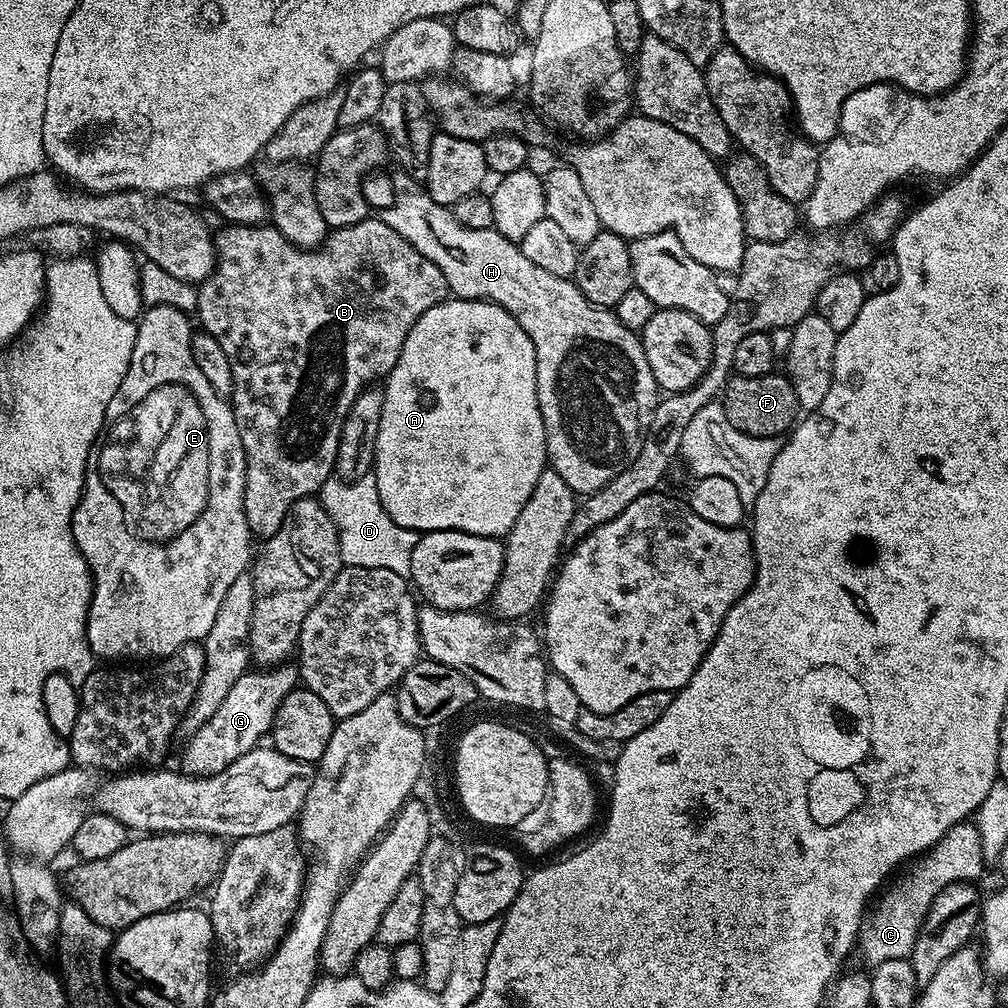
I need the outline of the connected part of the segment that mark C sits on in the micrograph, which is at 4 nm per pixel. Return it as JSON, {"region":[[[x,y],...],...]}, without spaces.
{"region":[[[965,822],[950,826],[950,830],[946,830],[940,841],[923,853],[912,866],[913,868],[892,889],[889,887],[875,901],[876,909],[874,904],[860,925],[858,948],[859,951],[864,951],[865,958],[870,962],[869,965],[909,959],[933,898],[951,884],[979,881],[978,878],[986,867],[986,861],[981,852],[981,842],[975,823]]]}

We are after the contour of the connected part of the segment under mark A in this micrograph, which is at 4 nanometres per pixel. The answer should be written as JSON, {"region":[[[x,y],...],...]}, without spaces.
{"region":[[[446,299],[414,322],[383,390],[374,475],[386,514],[417,534],[454,530],[507,537],[546,467],[530,334],[505,308],[489,300]]]}

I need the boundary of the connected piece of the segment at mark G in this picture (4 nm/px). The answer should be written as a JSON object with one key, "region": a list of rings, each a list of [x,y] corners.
{"region":[[[285,662],[267,670],[249,670],[234,682],[234,690],[226,694],[222,706],[210,714],[210,718],[196,732],[191,733],[184,748],[183,771],[190,776],[213,776],[230,762],[242,758],[250,749],[257,747],[260,740],[272,731],[272,723],[278,714],[278,706],[298,687],[298,668],[295,663]]]}

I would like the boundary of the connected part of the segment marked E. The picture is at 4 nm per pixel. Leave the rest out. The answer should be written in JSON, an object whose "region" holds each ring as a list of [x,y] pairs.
{"region":[[[154,306],[141,315],[136,324],[134,354],[130,358],[126,378],[122,386],[118,386],[118,394],[110,398],[110,406],[106,406],[104,425],[100,427],[100,433],[88,455],[88,465],[84,471],[84,493],[80,495],[80,501],[74,510],[74,540],[92,572],[92,601],[88,607],[86,638],[93,656],[105,656],[108,659],[105,661],[108,662],[123,661],[120,660],[123,656],[163,658],[174,654],[182,646],[203,641],[204,636],[210,634],[210,626],[214,626],[214,618],[218,618],[218,606],[222,606],[226,590],[230,590],[230,585],[234,583],[234,578],[238,578],[238,574],[249,571],[250,561],[254,556],[254,537],[248,528],[244,509],[246,454],[242,450],[242,438],[238,434],[231,403],[225,397],[219,396],[214,386],[210,386],[210,382],[206,382],[202,370],[198,370],[198,362],[194,362],[194,324],[192,328],[188,320],[191,320],[189,313],[172,306]]]}

